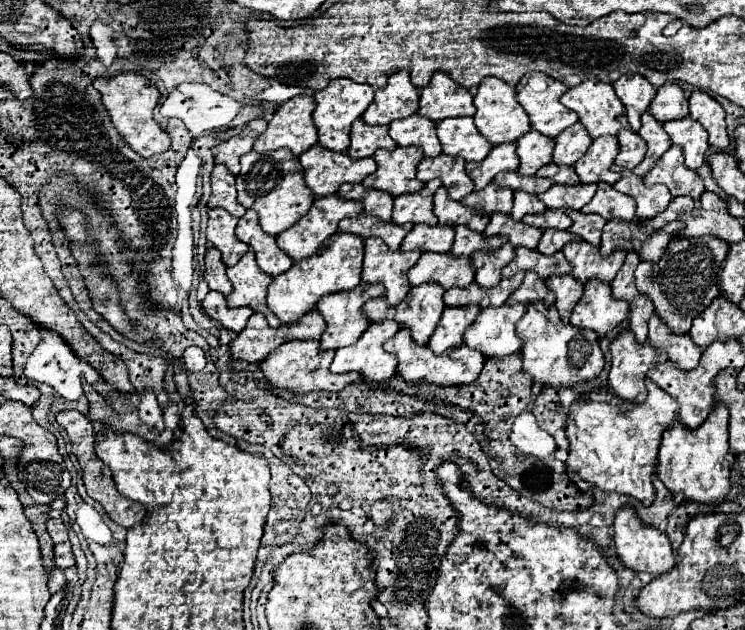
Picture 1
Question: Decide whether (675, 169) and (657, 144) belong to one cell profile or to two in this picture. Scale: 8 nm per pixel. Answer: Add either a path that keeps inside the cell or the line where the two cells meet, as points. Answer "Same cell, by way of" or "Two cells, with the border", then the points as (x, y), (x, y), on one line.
Two cells, with the border (643, 178), (673, 144)

